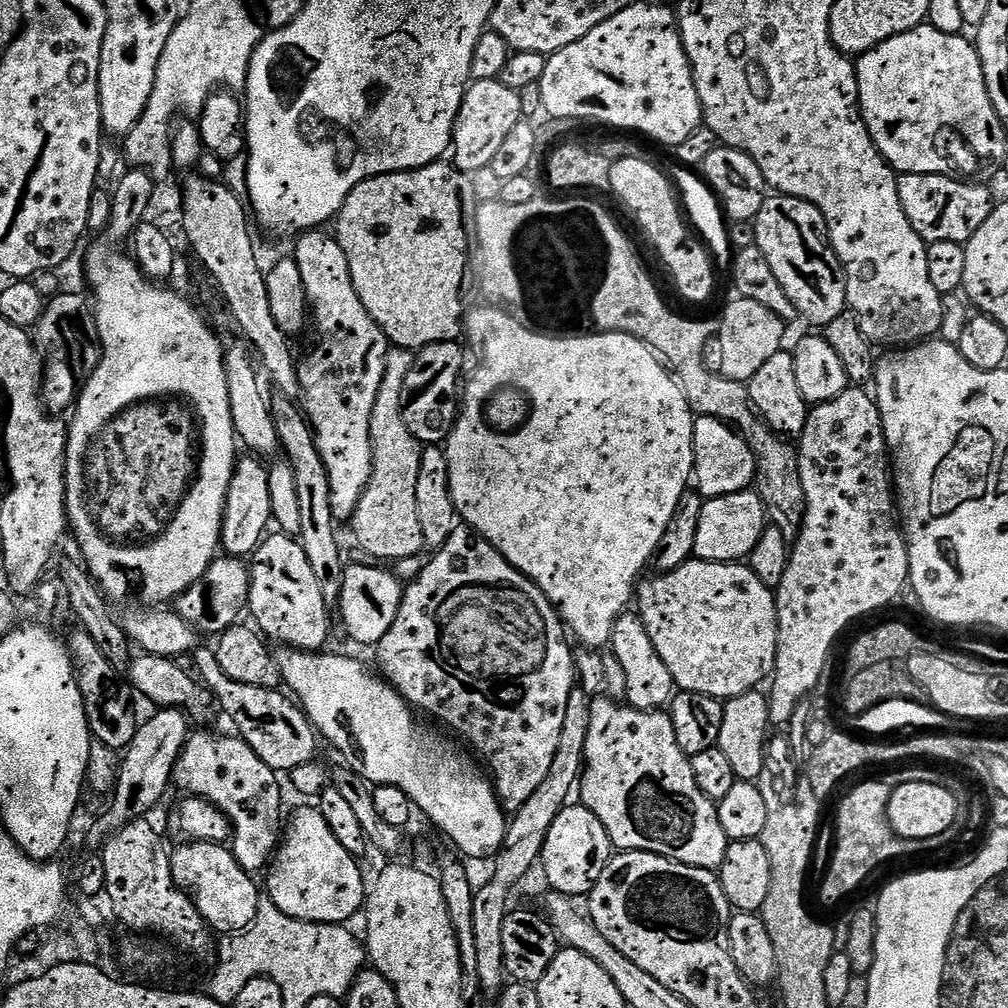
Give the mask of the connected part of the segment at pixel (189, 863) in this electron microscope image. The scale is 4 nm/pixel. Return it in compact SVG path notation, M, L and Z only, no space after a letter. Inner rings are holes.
M196 841L180 844L170 854L175 884L191 897L213 931L231 935L247 929L257 916L258 902L262 898L251 873L245 871L225 845Z

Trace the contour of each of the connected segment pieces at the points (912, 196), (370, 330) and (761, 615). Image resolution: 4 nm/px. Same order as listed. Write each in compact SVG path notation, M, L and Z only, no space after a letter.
M904 174L899 177L898 198L910 226L928 244L934 242L958 242L965 245L968 239L990 218L994 207L992 192L980 182L969 182L955 176L923 176Z
M308 230L296 244L294 259L301 271L305 288L307 307L311 319L316 319L316 332L321 336L316 349L305 360L299 361L296 374L300 379L300 396L302 411L315 436L318 454L326 466L330 478L330 510L332 519L337 522L351 521L354 510L370 482L372 473L372 439L370 438L370 414L374 414L374 402L378 398L378 386L386 370L389 343L384 331L370 318L370 310L362 306L358 290L350 278L350 262L336 240L335 235L324 233L324 230Z
M688 560L682 566L678 566L669 572L653 575L653 580L645 579L638 588L638 611L644 625L646 634L650 634L650 642L654 642L654 650L666 662L666 670L670 670L673 685L679 691L693 692L694 694L706 694L713 696L715 700L726 701L738 694L746 694L761 687L760 683L771 677L773 668L776 667L776 647L778 646L778 618L776 617L776 597L773 589L767 588L759 578L752 573L751 568L744 562L733 562L730 564L719 564L713 560Z

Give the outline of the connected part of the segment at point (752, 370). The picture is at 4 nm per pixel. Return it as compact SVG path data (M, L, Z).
M735 298L724 308L724 317L718 320L718 331L714 337L714 352L720 359L718 371L727 380L750 381L774 354L785 347L784 328L786 322L774 314L774 310L766 310L759 302Z

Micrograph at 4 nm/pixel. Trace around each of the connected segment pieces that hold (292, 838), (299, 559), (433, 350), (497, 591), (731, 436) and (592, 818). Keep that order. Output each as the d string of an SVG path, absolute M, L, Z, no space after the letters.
M319 807L304 808L289 824L287 821L286 835L266 869L267 899L272 900L274 906L278 906L278 910L282 910L282 914L290 918L309 920L315 924L344 924L359 908L361 911L366 904L364 876L356 864L359 864L357 857L351 856L346 846L342 846L342 842L334 838L330 826L326 826L326 818L322 818Z
M283 534L265 535L255 552L250 557L250 594L247 611L252 612L255 627L269 641L277 640L277 645L298 648L301 652L315 652L323 649L328 640L328 616L330 609L322 598L322 586L318 578L314 578L314 570L310 566L310 558L306 558L306 550L295 536Z
M442 342L419 349L410 374L406 374L406 383L402 386L402 422L406 422L406 430L410 430L410 434L414 434L414 438L422 446L443 445L452 433L452 427L456 425L462 396L460 371L464 368L464 352L460 346L456 342Z
M457 526L454 534L450 534L446 546L433 556L436 557L417 574L416 581L404 588L404 596L400 599L398 618L394 618L394 626L390 626L390 630L386 630L379 644L375 645L374 652L380 659L379 671L383 679L387 680L413 709L421 713L424 711L426 715L441 720L446 727L453 728L460 736L465 736L484 755L489 768L487 771L494 781L496 796L500 800L500 807L505 813L511 814L526 803L530 794L538 790L538 786L542 786L546 774L550 774L550 766L554 766L554 754L558 754L558 738L562 738L562 722L566 718L566 702L570 702L572 689L578 684L574 652L572 648L568 649L568 644L564 641L565 625L556 615L556 610L546 598L546 594L542 594L540 587L529 576L510 566L503 554L493 544L486 542L486 538L479 536L474 529Z
M696 416L692 425L695 491L705 498L749 491L756 482L756 459L743 435L733 425L709 416Z
M579 802L569 803L554 818L554 826L550 826L550 834L546 834L546 846L542 857L542 869L548 879L548 888L573 898L587 897L594 890L598 878L612 861L614 849L612 839L606 834L602 822L589 808Z

